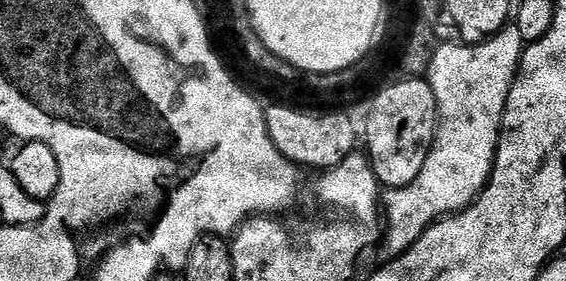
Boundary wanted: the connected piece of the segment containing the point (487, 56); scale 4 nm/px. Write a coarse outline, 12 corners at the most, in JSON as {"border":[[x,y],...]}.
{"border":[[517,26],[439,45],[438,130],[384,194],[390,256],[469,206],[494,167]]}

